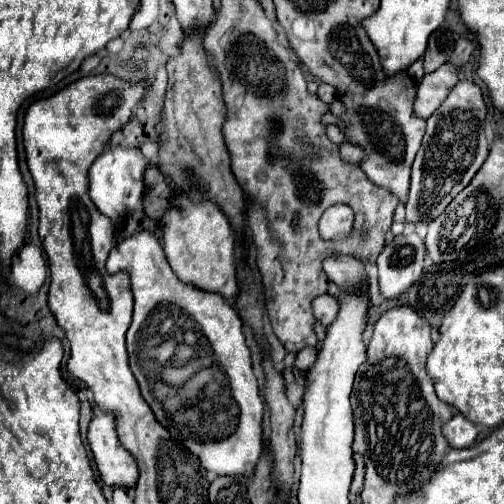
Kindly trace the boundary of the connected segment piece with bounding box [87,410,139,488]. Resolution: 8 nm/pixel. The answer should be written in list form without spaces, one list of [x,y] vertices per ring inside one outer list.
[[[95,410],[95,416],[89,424],[87,440],[97,462],[101,480],[107,486],[135,486],[139,476],[137,464],[131,452],[127,452],[123,444],[119,444],[119,436],[115,432],[115,418],[111,416],[111,412]]]

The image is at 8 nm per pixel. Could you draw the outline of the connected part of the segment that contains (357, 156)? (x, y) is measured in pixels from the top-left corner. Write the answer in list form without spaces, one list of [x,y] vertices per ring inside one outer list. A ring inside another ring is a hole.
[[[345,142],[345,144],[341,144],[341,158],[349,160],[349,162],[361,162],[363,160],[363,148]]]

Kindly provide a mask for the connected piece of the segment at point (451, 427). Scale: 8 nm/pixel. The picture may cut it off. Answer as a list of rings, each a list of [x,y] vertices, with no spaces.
[[[455,414],[447,424],[443,424],[443,434],[451,448],[469,448],[477,438],[477,428],[463,414]]]

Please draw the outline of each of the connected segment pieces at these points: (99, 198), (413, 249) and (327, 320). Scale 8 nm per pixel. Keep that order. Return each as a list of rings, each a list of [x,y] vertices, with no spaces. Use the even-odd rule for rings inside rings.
[[[111,142],[105,144],[103,152],[89,168],[89,196],[97,210],[111,218],[117,226],[119,238],[127,238],[139,230],[155,230],[155,222],[147,220],[141,206],[141,192],[143,192],[143,170],[147,168],[147,160],[143,158],[139,148],[123,148],[113,146]]]
[[[417,234],[395,236],[379,254],[379,288],[385,300],[407,292],[423,274],[425,246]]]
[[[323,294],[323,296],[313,300],[313,312],[315,312],[315,318],[323,326],[329,326],[329,324],[333,324],[333,320],[335,320],[335,316],[339,312],[339,300],[335,296]]]

